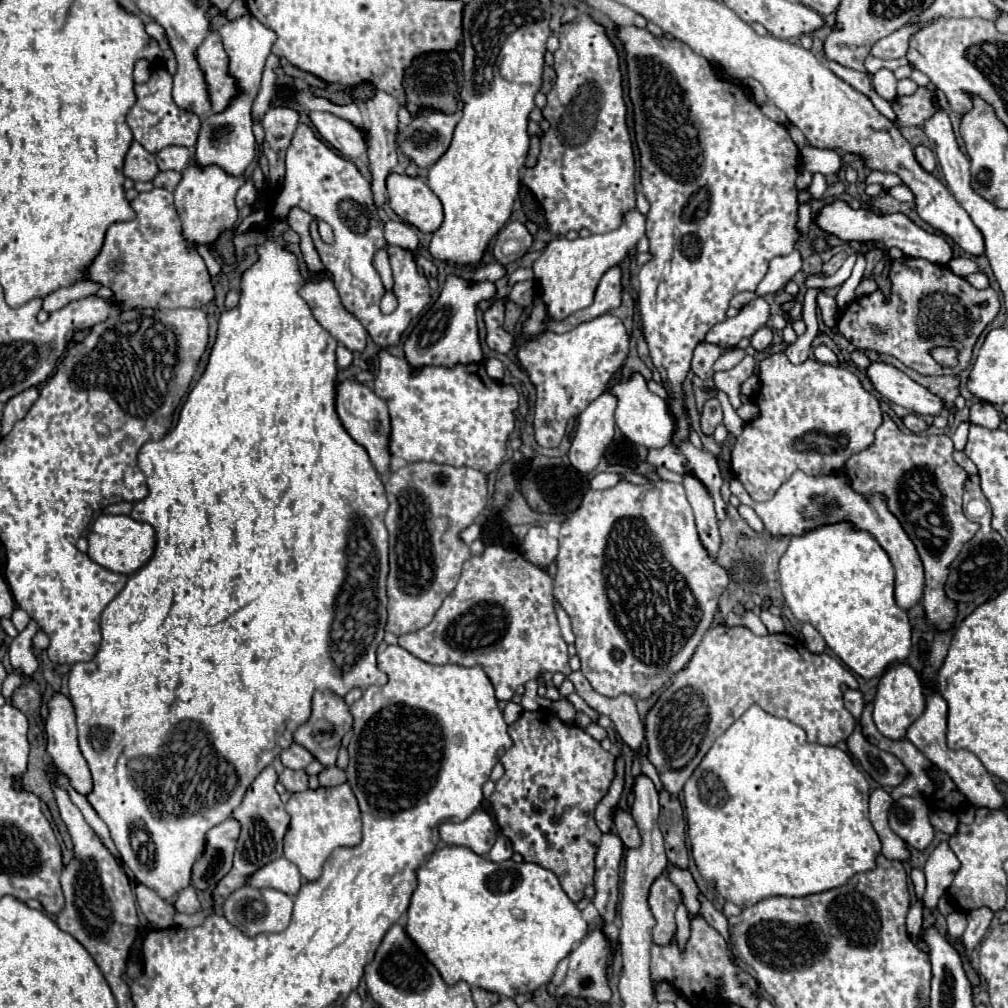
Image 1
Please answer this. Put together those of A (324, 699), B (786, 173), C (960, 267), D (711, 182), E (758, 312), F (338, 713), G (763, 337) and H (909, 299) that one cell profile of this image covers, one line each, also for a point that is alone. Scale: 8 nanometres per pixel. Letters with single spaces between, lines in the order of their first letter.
A F
B D
C
E
G
H

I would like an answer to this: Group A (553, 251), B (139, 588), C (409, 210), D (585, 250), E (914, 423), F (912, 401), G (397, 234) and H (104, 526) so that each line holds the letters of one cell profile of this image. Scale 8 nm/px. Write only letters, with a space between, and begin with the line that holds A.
A D
B
C
E
F
G
H

